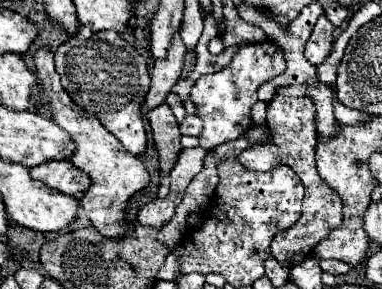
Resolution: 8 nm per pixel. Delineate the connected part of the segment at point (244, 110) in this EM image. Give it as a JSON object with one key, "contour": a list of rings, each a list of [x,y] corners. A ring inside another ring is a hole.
{"contour":[[[261,41],[257,45],[241,43],[239,51],[233,55],[229,67],[213,75],[201,75],[191,89],[191,99],[195,103],[195,115],[203,119],[203,131],[199,135],[199,145],[205,151],[213,151],[217,145],[229,143],[241,137],[249,129],[251,107],[257,103],[257,89],[285,71],[283,49],[275,47],[271,41]]]}

